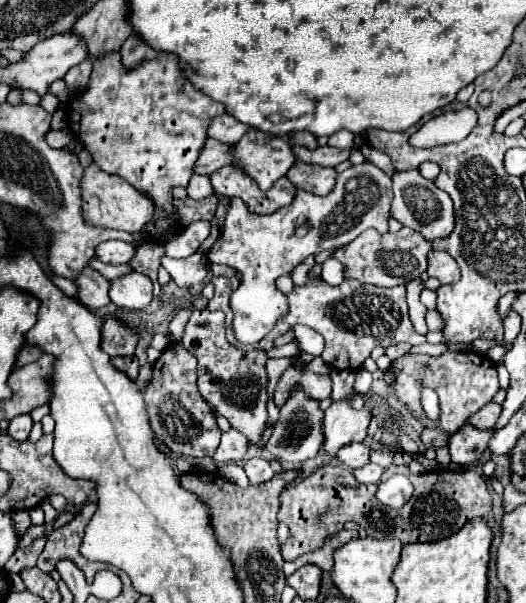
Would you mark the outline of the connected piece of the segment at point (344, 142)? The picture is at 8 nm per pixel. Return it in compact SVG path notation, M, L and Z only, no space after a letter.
M337 131L337 135L329 137L329 145L337 149L349 149L353 145L353 133L349 131Z

